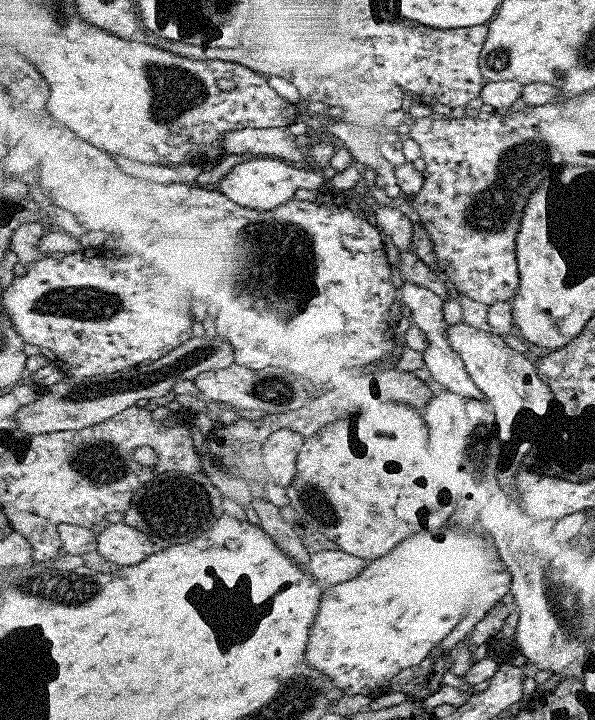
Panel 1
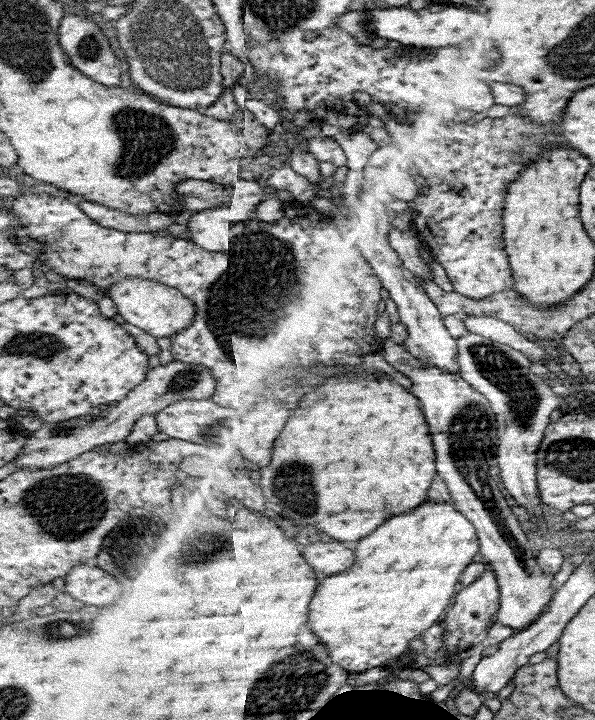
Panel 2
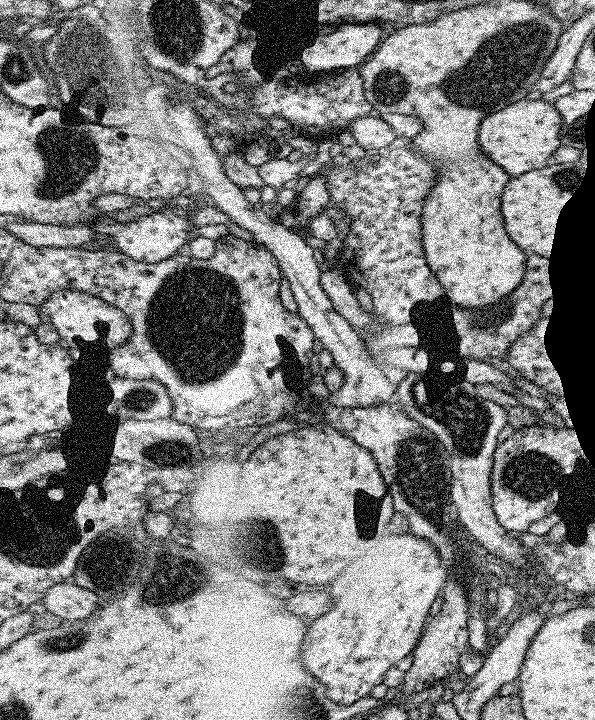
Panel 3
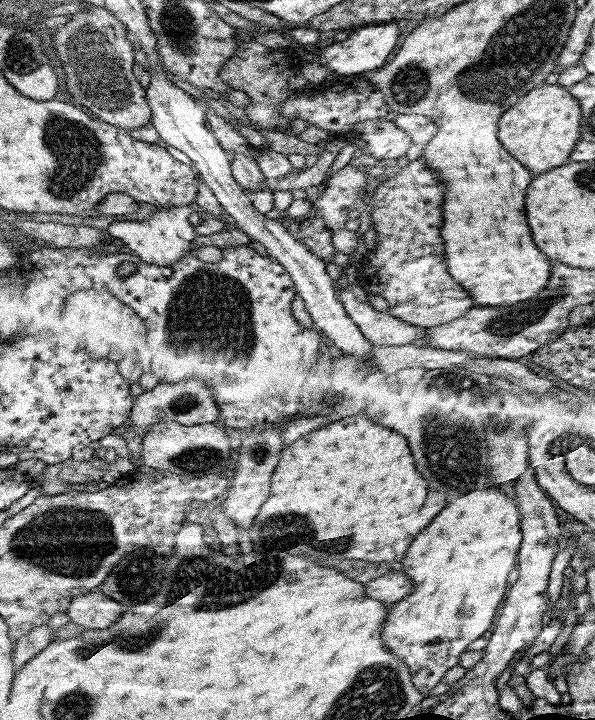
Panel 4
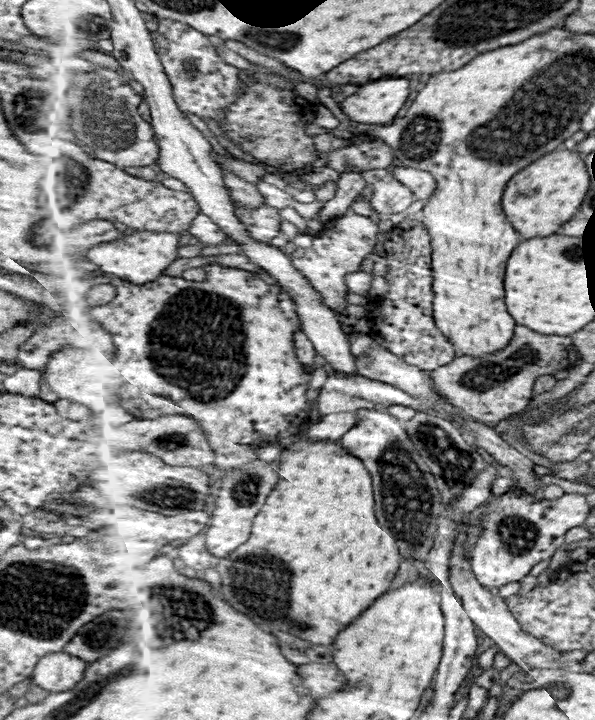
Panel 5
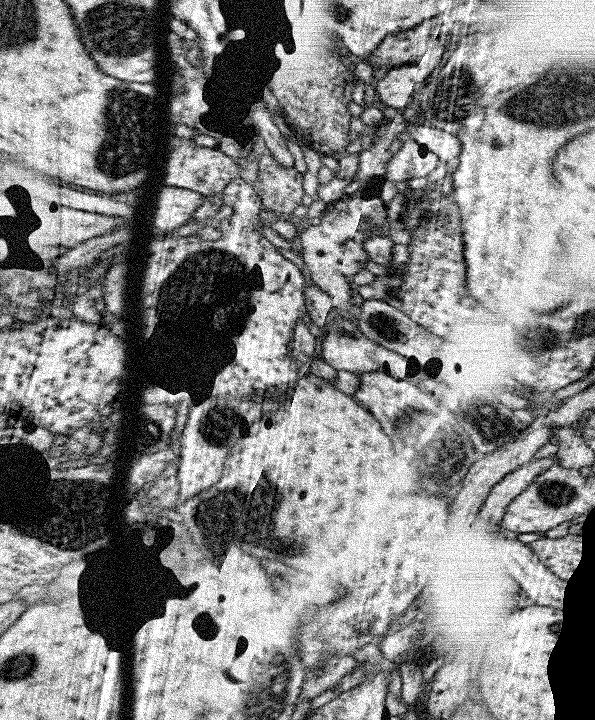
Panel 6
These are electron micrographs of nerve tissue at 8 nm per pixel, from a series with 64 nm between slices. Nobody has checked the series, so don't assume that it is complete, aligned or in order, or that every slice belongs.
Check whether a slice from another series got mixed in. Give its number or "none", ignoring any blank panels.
none

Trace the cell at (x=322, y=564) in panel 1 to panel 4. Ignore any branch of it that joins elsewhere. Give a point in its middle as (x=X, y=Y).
(x=395, y=588)

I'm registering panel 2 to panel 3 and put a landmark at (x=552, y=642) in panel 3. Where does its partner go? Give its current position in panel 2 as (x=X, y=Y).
(x=592, y=613)

